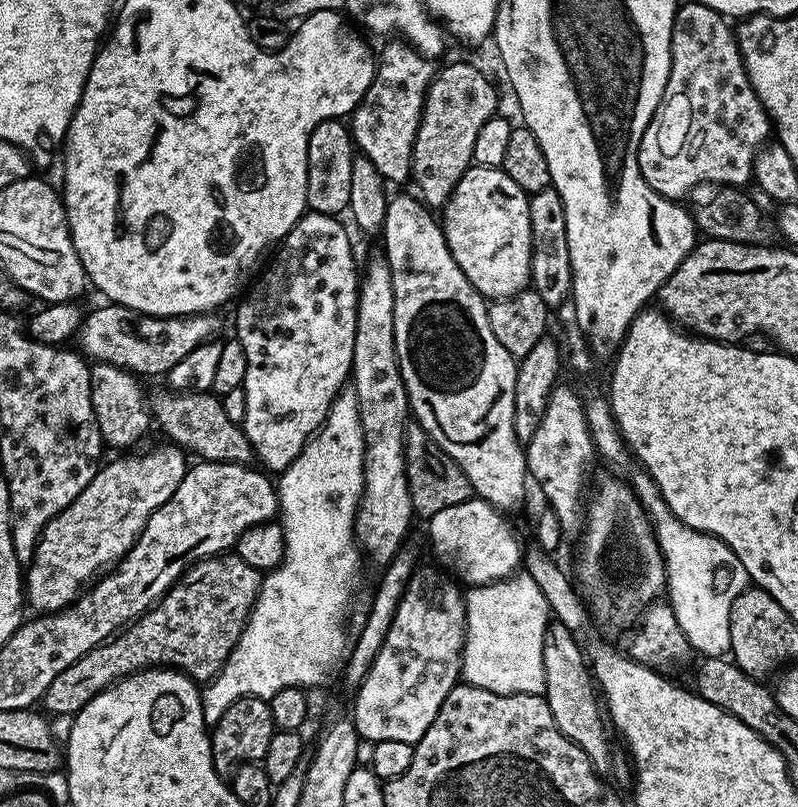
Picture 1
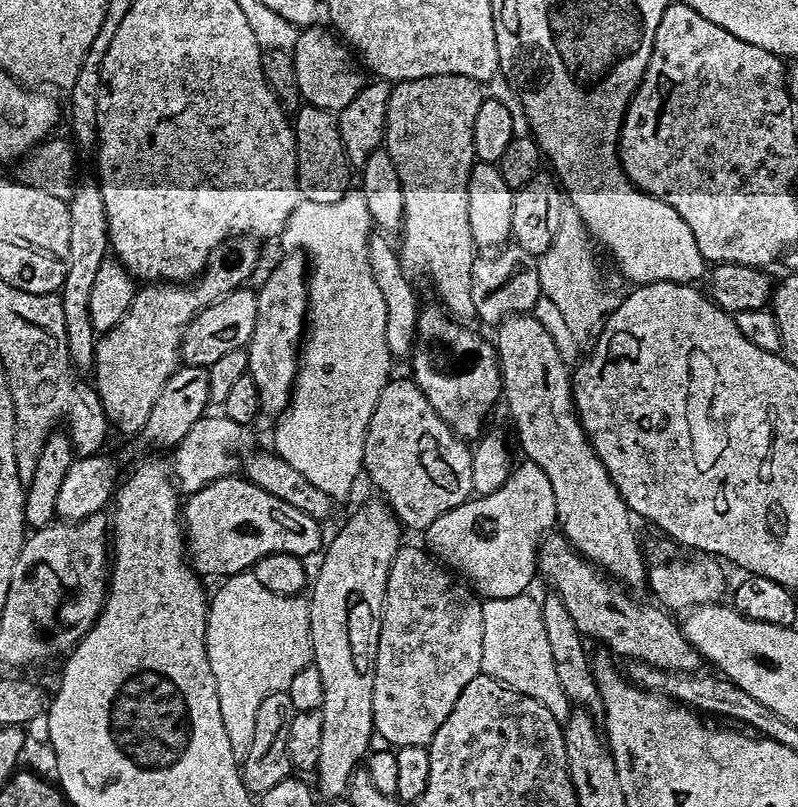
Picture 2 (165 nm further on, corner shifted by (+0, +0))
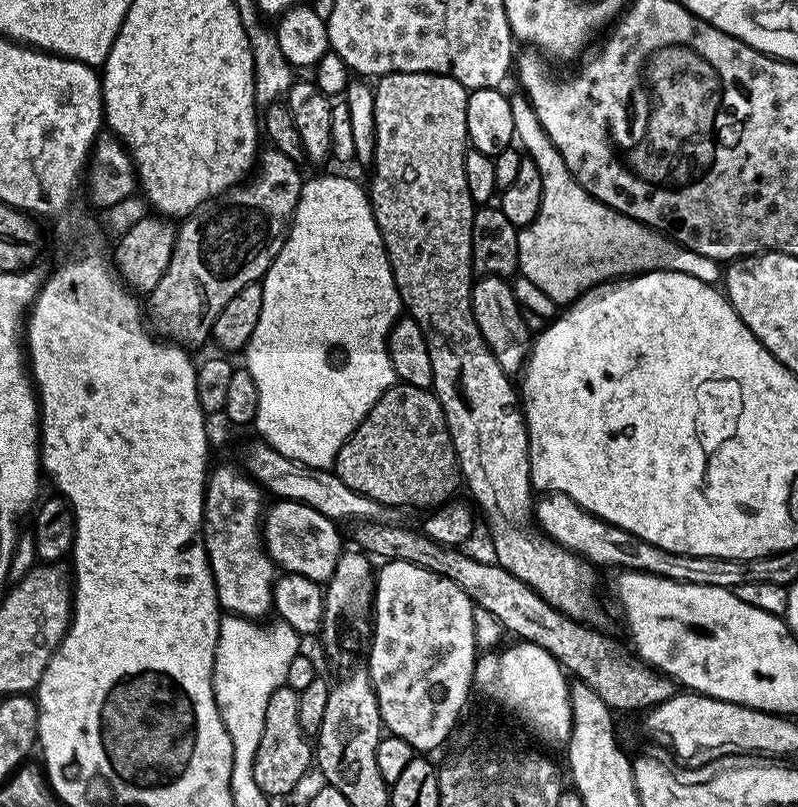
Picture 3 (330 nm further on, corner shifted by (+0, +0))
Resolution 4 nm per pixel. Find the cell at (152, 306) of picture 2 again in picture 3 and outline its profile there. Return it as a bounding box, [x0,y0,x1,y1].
[146,147,302,350]

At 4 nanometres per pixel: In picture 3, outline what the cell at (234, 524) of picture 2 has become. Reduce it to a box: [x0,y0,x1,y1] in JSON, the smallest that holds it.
[262,500,342,582]

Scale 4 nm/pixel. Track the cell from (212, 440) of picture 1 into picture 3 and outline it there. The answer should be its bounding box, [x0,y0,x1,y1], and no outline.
[352,520,677,713]

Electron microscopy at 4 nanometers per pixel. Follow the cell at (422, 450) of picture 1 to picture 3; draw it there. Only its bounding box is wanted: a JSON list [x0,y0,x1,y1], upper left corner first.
[334,382,462,510]

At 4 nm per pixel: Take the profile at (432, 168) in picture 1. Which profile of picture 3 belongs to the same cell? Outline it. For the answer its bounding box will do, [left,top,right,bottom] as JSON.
[368,72,597,621]

